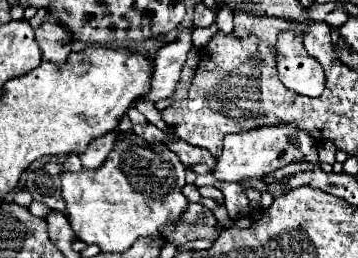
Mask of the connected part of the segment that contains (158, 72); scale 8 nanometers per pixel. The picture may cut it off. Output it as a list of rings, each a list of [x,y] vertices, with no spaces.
[[[181,32],[175,42],[165,44],[157,52],[155,64],[153,64],[153,76],[151,76],[151,90],[145,96],[145,100],[157,102],[157,100],[173,96],[177,82],[181,78],[185,56],[191,48],[193,48],[191,32]]]

